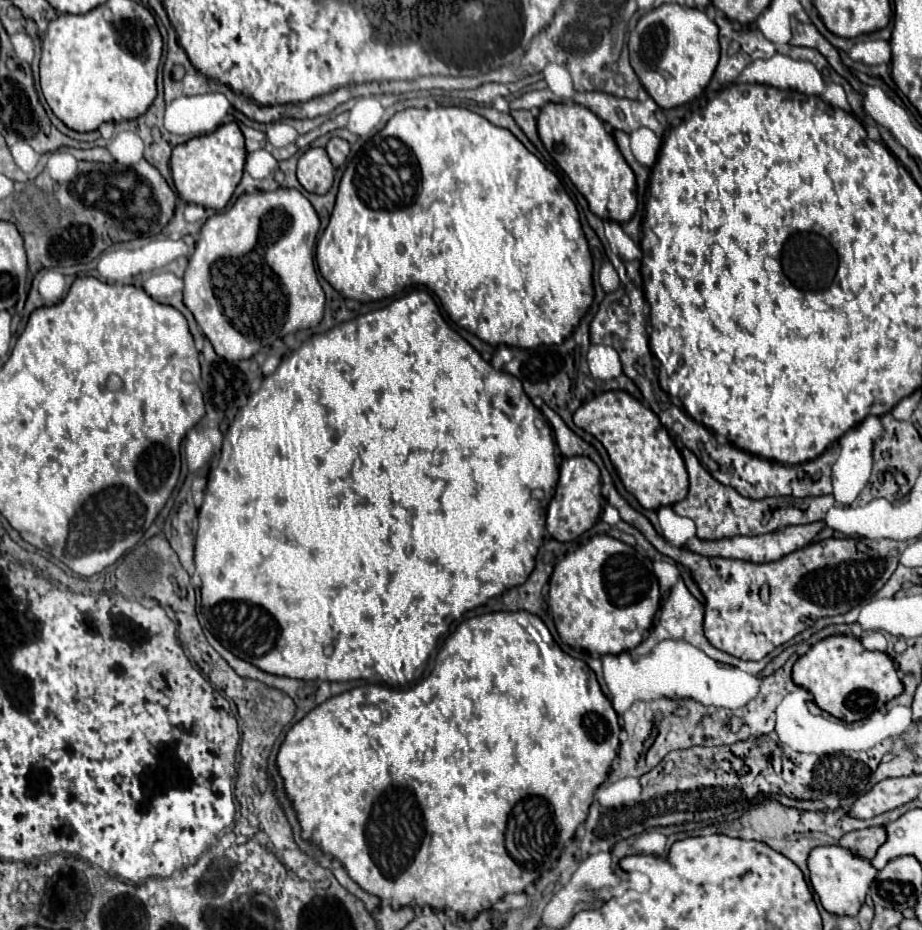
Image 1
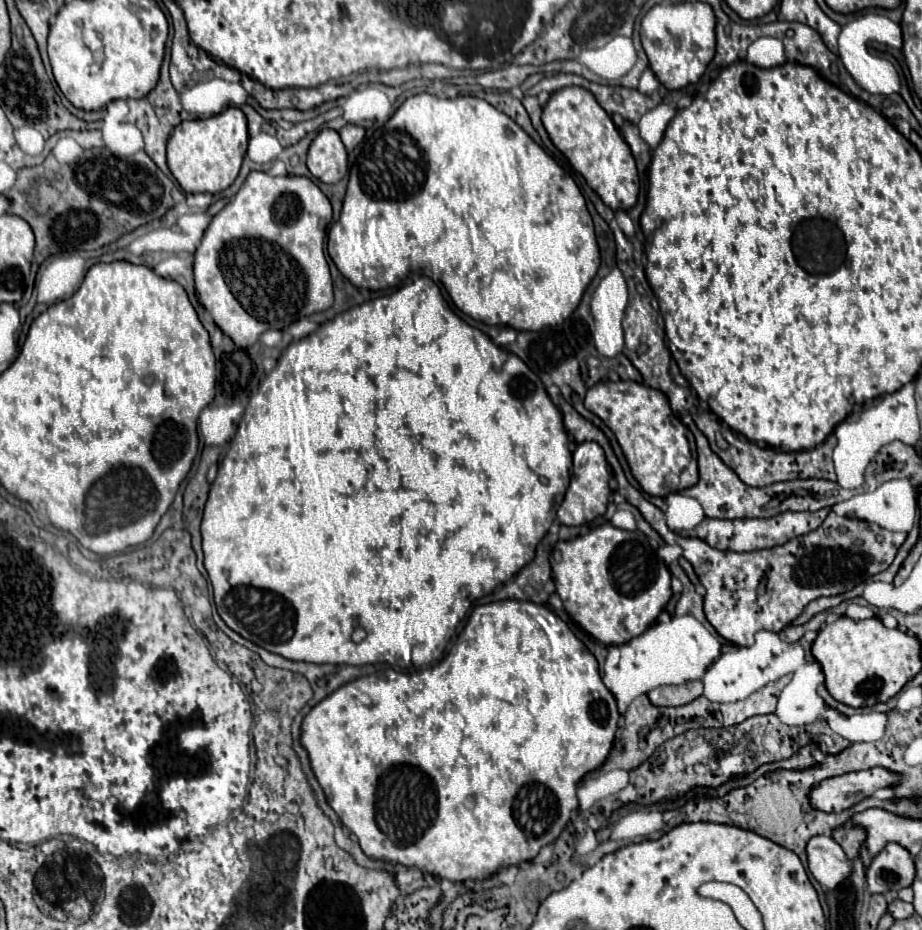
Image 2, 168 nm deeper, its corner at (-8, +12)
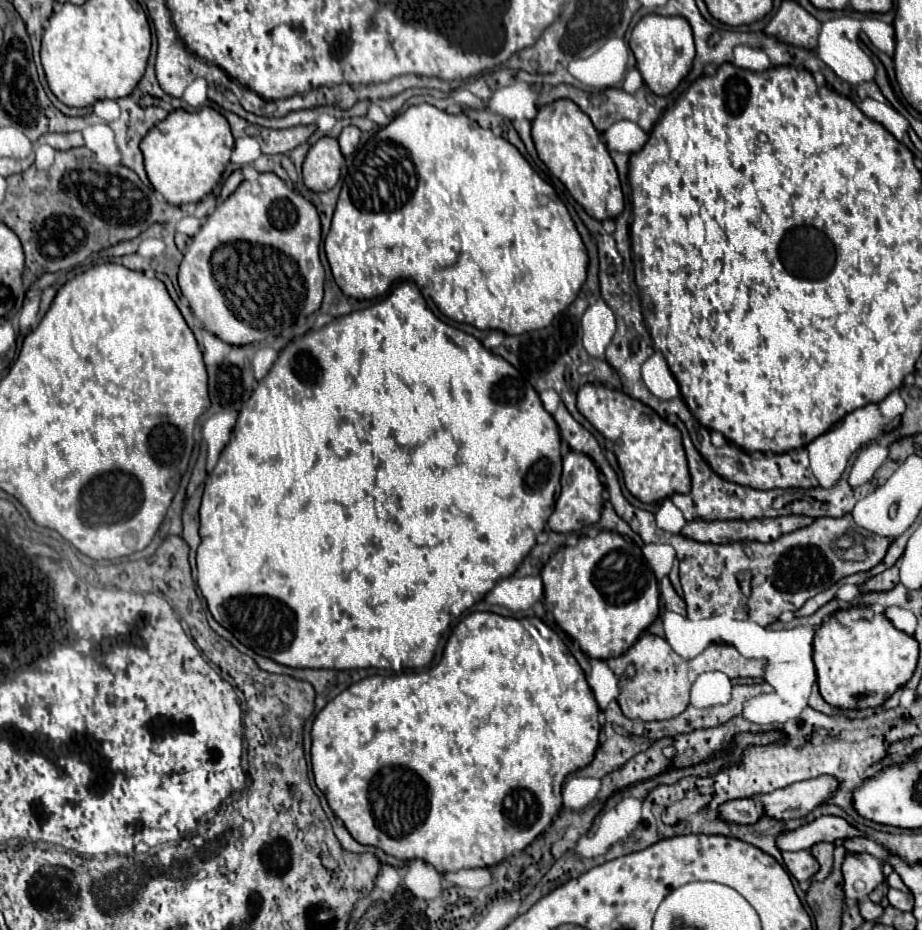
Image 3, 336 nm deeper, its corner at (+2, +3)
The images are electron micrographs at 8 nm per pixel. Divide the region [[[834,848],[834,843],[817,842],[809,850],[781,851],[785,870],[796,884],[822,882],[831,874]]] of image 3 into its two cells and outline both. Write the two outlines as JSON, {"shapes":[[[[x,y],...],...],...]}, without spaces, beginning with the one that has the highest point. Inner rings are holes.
{"shapes":[[[[817,842],[812,848],[809,848],[810,854],[819,865],[819,869],[811,877],[811,881],[822,882],[831,874],[834,848],[834,843],[831,842]]],[[[809,850],[781,851],[785,870],[789,872],[796,884],[802,885],[811,881],[811,877],[818,871],[818,861],[814,859]]]]}

